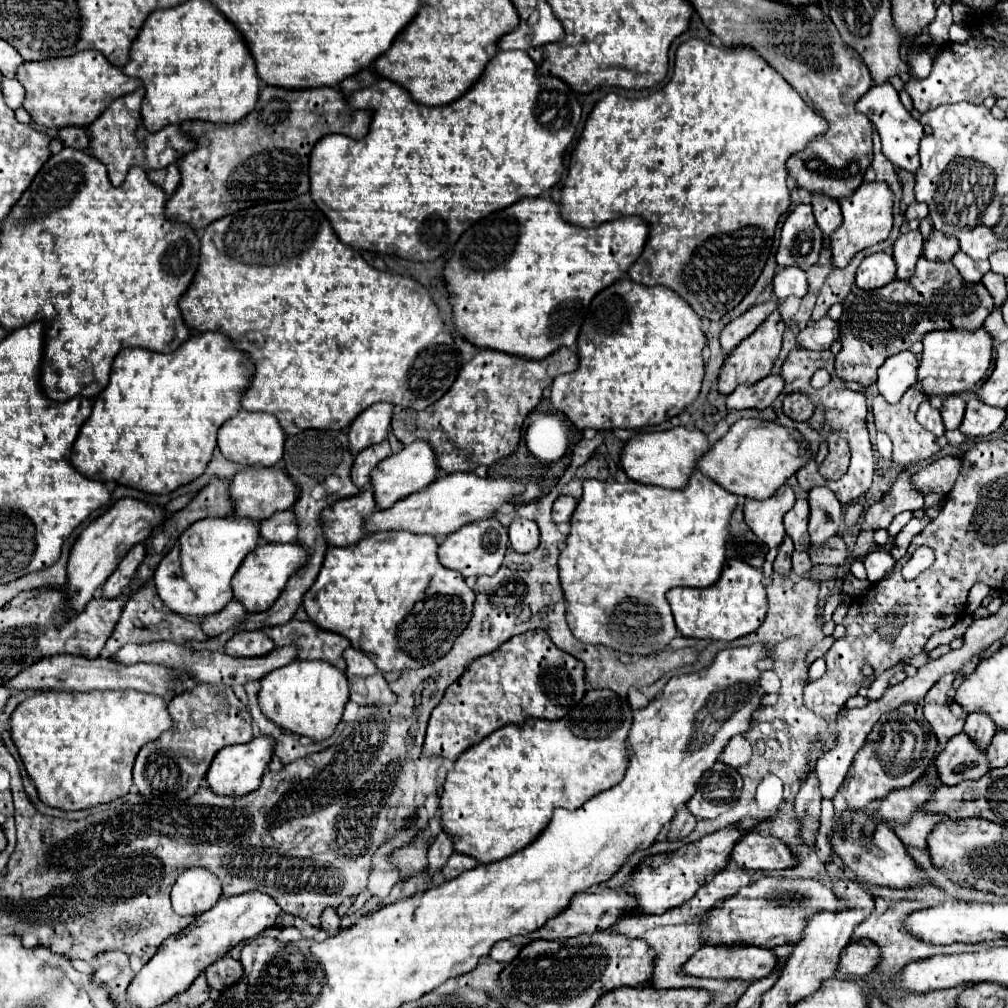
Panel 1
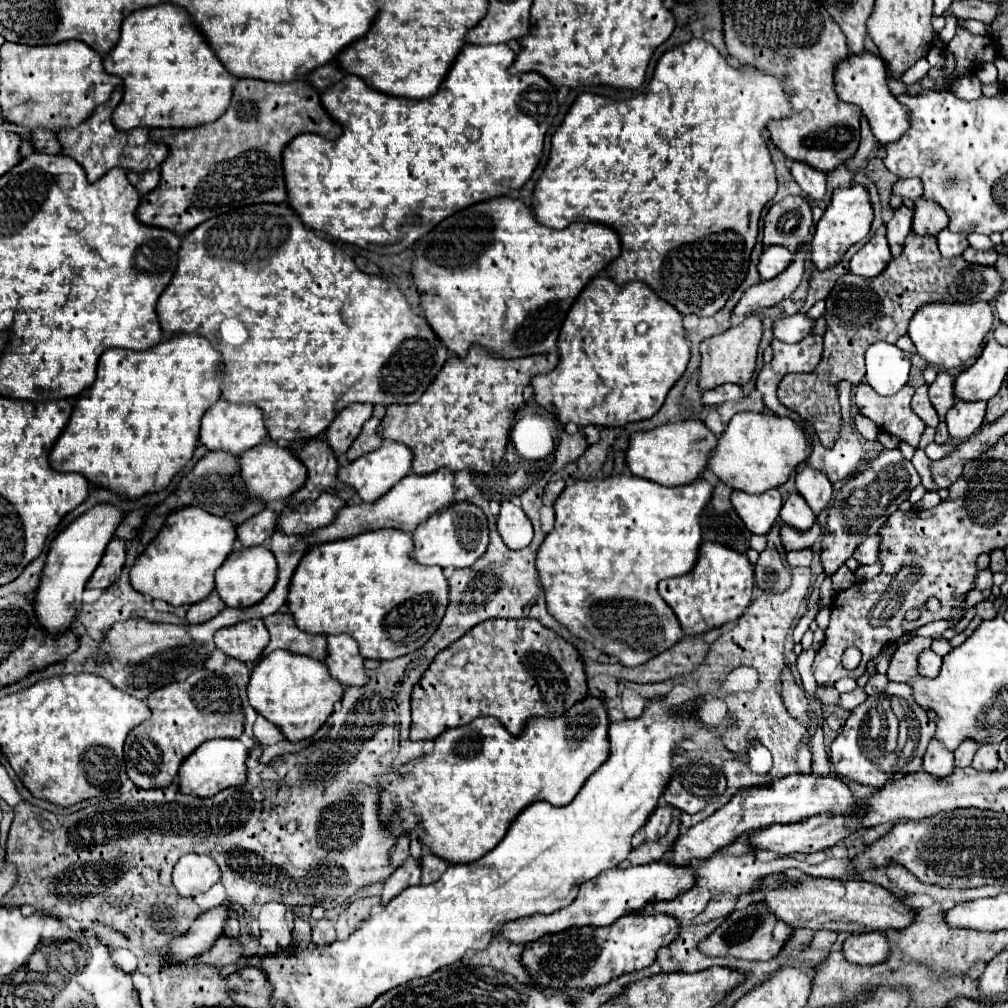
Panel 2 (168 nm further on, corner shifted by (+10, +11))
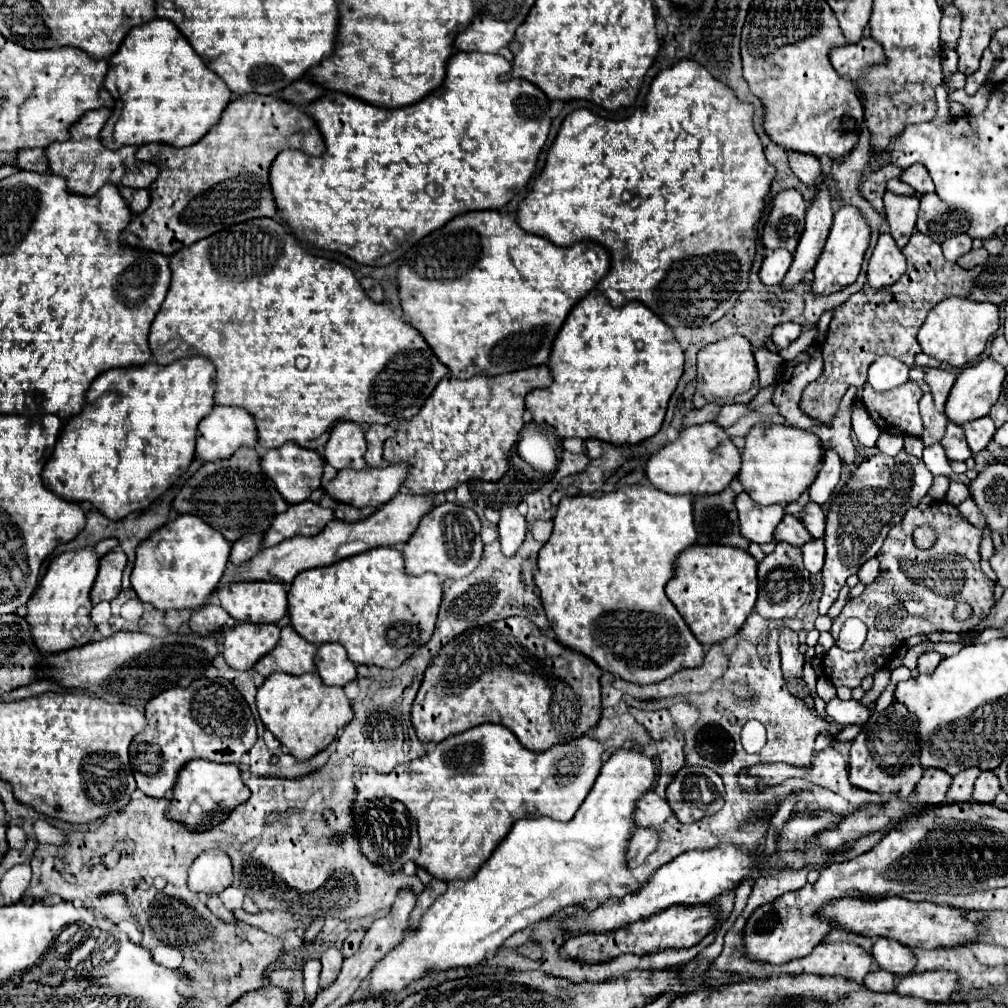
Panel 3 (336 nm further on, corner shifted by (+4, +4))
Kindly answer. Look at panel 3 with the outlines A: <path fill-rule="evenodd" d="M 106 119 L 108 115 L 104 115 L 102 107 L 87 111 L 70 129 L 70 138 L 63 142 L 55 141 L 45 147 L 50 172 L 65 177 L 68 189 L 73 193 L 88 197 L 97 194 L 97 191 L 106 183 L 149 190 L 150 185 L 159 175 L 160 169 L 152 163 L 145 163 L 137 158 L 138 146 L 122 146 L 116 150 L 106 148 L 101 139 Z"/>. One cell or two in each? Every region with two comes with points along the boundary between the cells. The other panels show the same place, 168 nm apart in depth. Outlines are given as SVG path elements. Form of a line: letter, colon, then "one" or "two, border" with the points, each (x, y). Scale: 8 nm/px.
A: one

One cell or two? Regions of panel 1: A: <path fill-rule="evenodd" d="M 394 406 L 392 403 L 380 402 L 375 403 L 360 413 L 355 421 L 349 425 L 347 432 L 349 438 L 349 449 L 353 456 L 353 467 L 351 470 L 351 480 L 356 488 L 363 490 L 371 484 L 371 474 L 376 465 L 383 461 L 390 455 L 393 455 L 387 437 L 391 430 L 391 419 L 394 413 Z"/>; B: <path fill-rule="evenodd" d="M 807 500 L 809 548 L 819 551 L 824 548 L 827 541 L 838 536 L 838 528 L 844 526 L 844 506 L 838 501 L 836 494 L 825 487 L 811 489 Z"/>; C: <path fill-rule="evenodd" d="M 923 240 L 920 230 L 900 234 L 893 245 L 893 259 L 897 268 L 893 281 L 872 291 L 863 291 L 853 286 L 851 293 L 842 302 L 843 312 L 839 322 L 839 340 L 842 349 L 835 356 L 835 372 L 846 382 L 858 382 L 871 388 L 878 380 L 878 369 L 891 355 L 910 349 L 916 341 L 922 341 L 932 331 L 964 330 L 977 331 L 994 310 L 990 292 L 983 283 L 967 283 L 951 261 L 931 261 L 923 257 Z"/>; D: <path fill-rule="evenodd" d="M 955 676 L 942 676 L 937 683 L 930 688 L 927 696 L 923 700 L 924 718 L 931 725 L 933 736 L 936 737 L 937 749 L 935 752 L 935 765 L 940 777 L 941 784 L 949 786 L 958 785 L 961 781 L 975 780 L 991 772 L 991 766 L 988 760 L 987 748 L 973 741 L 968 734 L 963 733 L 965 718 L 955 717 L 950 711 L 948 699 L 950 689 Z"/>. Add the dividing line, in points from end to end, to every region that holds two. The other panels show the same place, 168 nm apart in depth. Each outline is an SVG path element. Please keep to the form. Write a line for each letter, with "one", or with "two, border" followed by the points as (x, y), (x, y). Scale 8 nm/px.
A: two, border (386, 440), (363, 448), (354, 455)
B: one
C: two, border (922, 256), (917, 260), (909, 277), (903, 280), (895, 278)
D: two, border (962, 732), (960, 731), (955, 734), (943, 746), (937, 756)

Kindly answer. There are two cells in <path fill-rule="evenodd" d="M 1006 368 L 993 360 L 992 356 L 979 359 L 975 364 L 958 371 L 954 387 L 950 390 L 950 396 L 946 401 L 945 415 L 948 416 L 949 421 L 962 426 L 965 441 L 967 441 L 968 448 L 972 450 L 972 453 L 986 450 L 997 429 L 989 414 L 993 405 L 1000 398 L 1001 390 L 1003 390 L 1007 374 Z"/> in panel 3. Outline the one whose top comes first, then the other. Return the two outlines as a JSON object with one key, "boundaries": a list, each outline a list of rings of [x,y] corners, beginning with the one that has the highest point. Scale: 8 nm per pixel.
{"boundaries":[[[[992,356],[979,359],[975,364],[958,371],[954,387],[946,401],[945,415],[956,425],[972,421],[979,417],[989,416],[993,405],[1000,398],[1003,383],[1007,374],[1006,366],[993,360]]],[[[989,416],[966,421],[961,426],[964,430],[965,441],[967,441],[968,448],[972,450],[972,453],[986,450],[997,429],[994,421]]]]}

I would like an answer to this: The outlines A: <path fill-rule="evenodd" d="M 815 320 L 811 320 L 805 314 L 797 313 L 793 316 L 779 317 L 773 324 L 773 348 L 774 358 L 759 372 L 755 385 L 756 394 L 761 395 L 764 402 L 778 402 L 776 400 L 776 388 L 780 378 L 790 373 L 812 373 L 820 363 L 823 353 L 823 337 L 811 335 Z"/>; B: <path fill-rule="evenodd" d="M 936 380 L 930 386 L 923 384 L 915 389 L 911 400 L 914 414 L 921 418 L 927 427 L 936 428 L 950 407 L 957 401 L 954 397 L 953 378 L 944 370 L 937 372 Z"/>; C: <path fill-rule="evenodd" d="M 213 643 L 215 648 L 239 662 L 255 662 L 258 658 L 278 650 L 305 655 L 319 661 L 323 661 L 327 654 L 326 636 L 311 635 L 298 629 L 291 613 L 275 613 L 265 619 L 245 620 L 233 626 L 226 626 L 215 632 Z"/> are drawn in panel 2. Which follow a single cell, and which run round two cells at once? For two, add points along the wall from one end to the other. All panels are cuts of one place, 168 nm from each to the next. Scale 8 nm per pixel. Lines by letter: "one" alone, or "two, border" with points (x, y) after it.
A: two, border (810, 335), (795, 342), (773, 339)
B: two, border (929, 386), (928, 397), (935, 412), (940, 417)
C: two, border (264, 619), (264, 625), (269, 634), (269, 642), (261, 651), (261, 656)

